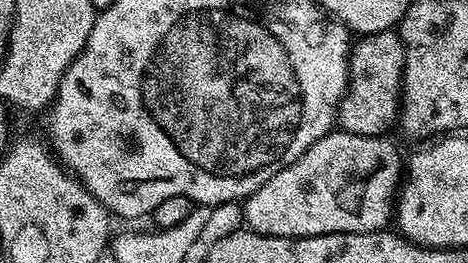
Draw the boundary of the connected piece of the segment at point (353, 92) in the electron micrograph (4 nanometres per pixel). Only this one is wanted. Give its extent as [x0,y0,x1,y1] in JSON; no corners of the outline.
[336,31,405,137]

